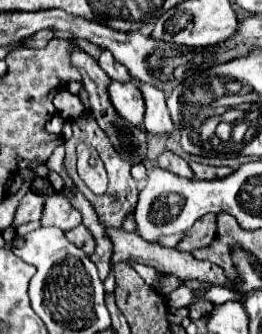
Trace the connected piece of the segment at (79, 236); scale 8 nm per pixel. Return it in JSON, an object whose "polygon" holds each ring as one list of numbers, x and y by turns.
{"polygon":[[83,224,77,226,77,228,73,228,73,230,69,230,69,232,67,232,67,240,73,242,75,246,79,246,81,250,85,250,87,256,91,256,93,250,95,250,95,240,93,240,91,232,89,232]]}

